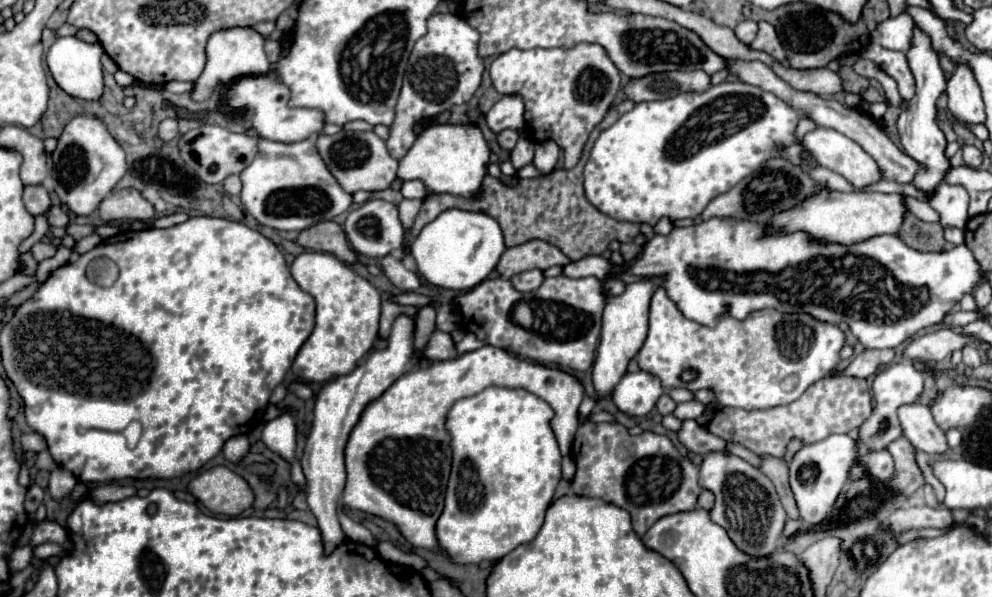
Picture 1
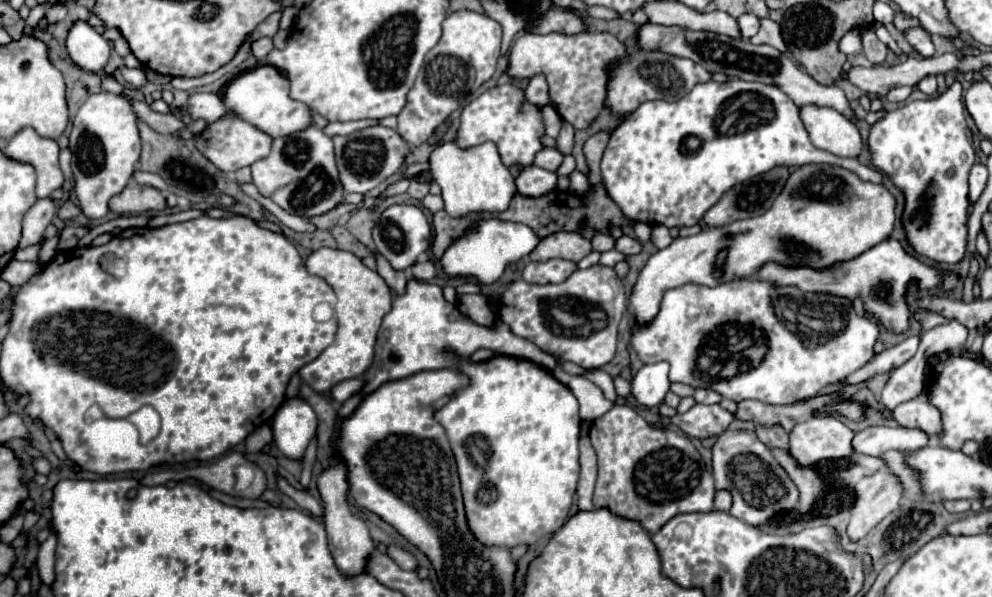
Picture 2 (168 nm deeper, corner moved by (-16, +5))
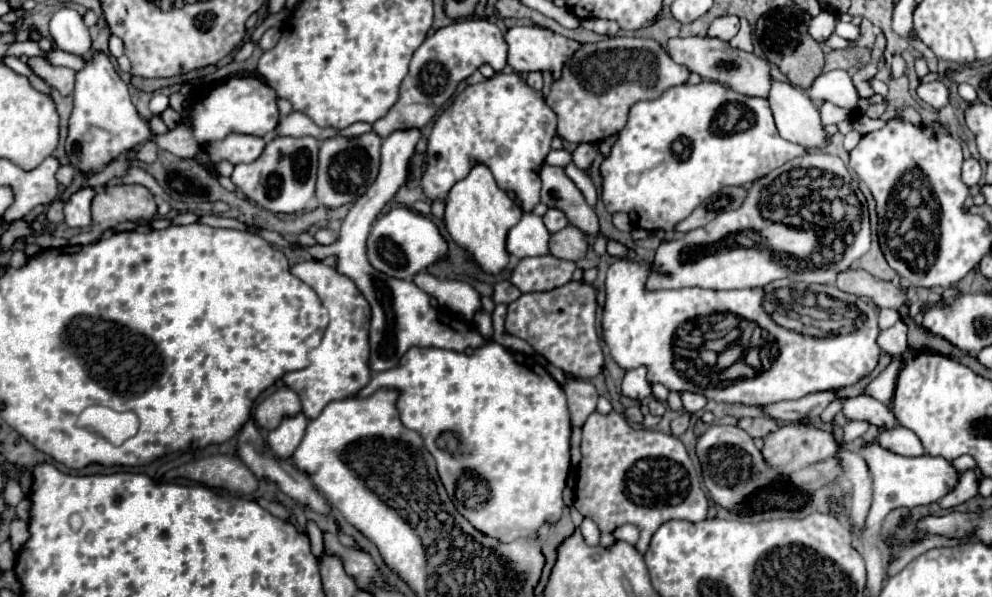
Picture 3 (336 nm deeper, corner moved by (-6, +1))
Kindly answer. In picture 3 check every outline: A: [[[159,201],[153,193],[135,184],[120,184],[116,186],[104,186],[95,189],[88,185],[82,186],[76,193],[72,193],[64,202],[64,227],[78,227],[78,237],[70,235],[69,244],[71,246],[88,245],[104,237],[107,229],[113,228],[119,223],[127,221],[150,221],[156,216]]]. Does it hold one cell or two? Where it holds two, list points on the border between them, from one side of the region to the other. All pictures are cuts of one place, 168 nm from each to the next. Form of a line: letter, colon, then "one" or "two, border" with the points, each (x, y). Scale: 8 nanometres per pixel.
A: two, border (97, 190), (90, 204), (91, 223), (87, 228), (78, 231)

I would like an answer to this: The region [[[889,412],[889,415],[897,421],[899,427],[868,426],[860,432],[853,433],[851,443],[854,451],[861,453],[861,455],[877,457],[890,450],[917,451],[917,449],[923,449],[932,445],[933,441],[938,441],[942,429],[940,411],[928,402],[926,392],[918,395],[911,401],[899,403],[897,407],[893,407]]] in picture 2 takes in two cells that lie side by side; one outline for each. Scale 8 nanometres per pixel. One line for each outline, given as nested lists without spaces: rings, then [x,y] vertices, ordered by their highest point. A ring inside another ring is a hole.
[[[926,392],[911,401],[899,403],[889,412],[899,426],[924,431],[932,441],[938,441],[942,429],[940,411],[928,402]]]
[[[877,426],[863,429],[852,435],[853,450],[861,455],[877,457],[886,451],[917,451],[933,441],[924,431],[902,426]]]

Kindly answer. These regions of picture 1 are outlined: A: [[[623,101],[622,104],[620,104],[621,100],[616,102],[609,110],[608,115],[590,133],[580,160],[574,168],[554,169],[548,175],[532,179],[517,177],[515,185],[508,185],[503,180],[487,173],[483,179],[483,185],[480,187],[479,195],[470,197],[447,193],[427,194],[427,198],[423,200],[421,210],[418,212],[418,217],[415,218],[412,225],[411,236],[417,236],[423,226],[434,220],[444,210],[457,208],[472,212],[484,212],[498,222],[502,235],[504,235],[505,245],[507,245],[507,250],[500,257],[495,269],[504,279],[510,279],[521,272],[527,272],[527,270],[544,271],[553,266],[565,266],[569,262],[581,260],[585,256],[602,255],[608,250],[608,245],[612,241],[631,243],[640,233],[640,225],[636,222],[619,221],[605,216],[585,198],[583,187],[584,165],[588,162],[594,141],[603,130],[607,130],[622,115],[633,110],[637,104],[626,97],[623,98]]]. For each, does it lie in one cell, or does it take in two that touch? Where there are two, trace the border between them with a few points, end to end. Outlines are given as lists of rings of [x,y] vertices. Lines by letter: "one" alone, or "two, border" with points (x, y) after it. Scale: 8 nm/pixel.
A: two, border (507, 248), (524, 243), (530, 239), (541, 239), (555, 245), (571, 260)

